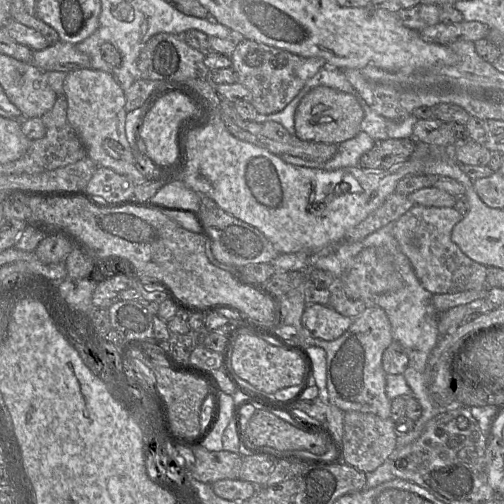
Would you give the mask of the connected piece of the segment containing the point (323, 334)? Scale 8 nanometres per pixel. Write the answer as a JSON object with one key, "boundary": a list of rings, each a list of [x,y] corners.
{"boundary":[[[309,304],[301,322],[313,337],[333,341],[348,330],[353,318],[338,313],[329,305]]]}

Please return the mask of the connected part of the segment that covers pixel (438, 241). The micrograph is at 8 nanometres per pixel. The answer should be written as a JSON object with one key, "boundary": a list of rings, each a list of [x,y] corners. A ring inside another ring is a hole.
{"boundary":[[[414,205],[394,223],[394,237],[422,284],[432,294],[454,293],[486,286],[487,267],[466,256],[452,241],[454,226],[462,219],[455,207]]]}

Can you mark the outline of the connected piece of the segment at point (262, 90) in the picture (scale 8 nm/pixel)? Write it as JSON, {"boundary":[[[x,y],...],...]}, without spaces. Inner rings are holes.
{"boundary":[[[243,39],[236,44],[230,60],[237,82],[251,92],[251,104],[258,114],[263,115],[283,110],[306,82],[326,66],[323,58],[305,58],[249,39]]]}

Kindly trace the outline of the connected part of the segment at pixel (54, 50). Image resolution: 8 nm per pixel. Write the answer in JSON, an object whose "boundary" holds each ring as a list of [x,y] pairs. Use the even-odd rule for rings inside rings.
{"boundary":[[[59,41],[46,49],[33,51],[32,65],[43,72],[71,72],[91,68],[90,58],[76,45]]]}

